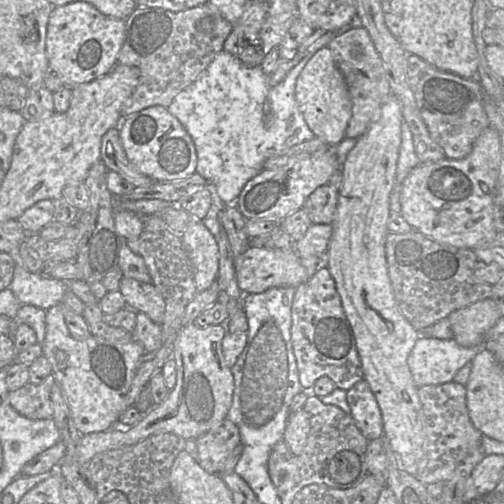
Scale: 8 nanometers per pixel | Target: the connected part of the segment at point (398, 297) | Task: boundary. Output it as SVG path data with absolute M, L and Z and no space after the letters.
M388 233L385 252L394 298L402 315L417 330L433 325L461 308L491 298L492 286L478 282L473 271L479 261L473 249L438 243L422 233Z

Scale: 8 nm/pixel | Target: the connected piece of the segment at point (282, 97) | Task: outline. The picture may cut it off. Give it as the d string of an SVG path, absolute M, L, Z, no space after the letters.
M315 29L304 42L303 56L299 63L274 86L270 86L270 76L263 72L262 67L248 66L223 50L167 107L195 144L195 173L214 186L212 206L201 221L216 239L221 231L217 215L223 202L236 206L245 184L263 170L263 164L269 157L315 137L295 99L295 85L306 63L319 47L327 46L335 34Z

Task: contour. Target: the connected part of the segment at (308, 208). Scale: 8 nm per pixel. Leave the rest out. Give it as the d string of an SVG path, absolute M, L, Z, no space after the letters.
M329 184L315 189L306 199L303 209L312 223L332 224L336 218L338 191Z

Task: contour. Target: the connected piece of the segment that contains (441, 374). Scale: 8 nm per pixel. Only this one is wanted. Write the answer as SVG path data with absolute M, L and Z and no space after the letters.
M420 336L408 356L407 363L418 387L439 385L453 382L458 370L471 363L483 350L484 341L476 346L463 347L453 338Z

